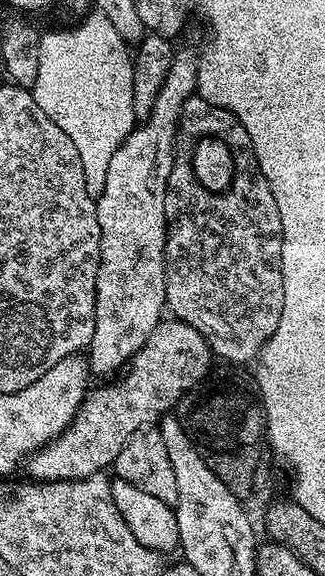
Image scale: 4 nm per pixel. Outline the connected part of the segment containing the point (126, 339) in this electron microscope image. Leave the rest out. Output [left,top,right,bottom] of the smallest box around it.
[89,50,198,378]

